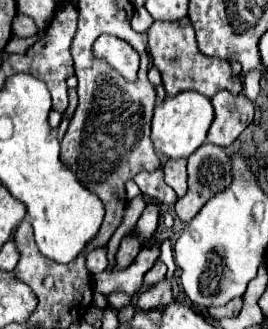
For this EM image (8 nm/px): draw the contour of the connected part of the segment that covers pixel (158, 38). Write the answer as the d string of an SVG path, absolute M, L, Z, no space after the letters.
M188 17L180 21L154 21L148 29L148 51L154 67L162 75L162 85L166 93L178 95L182 91L198 91L206 97L216 95L220 89L228 89L232 93L242 93L242 79L232 73L230 63L216 57L206 57L196 47L194 27Z

